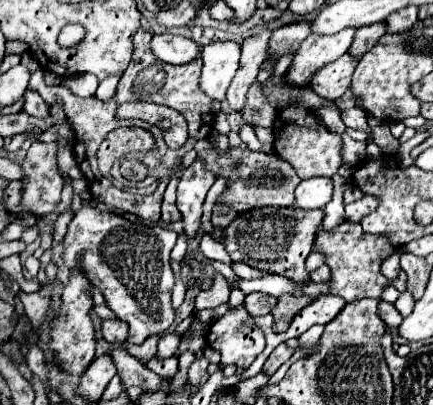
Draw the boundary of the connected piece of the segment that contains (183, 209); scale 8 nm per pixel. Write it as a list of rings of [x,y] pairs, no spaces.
[[[193,162],[181,176],[177,186],[177,208],[181,212],[183,234],[187,238],[197,238],[199,234],[199,220],[201,220],[201,206],[209,188],[213,186],[215,178],[203,170],[203,162]]]

